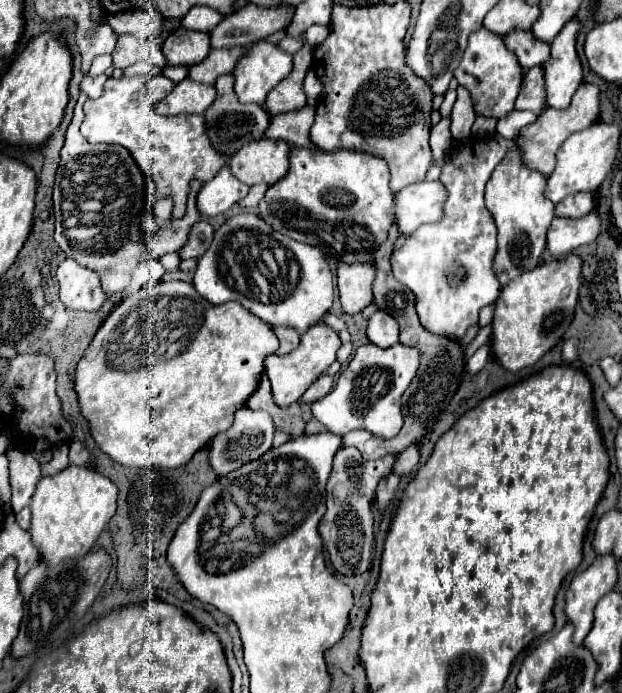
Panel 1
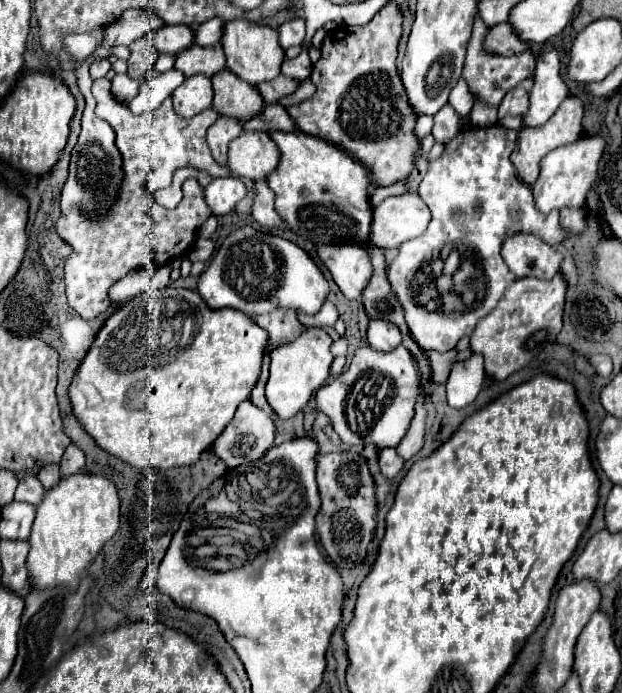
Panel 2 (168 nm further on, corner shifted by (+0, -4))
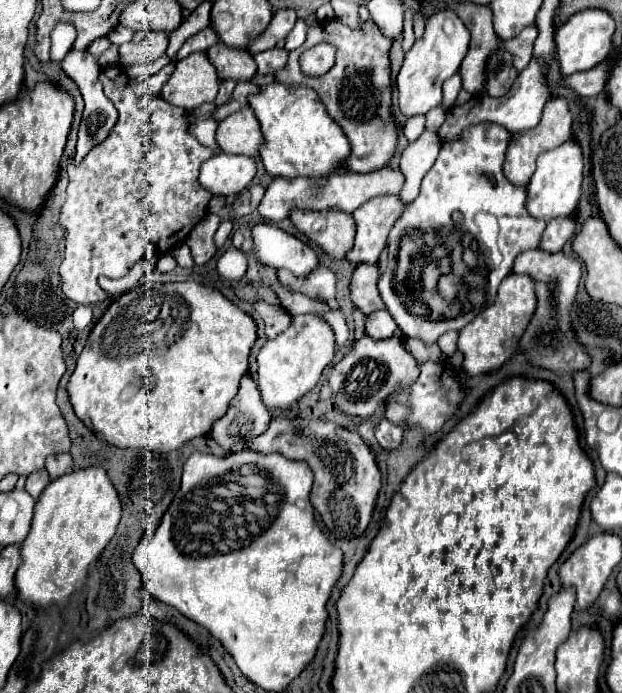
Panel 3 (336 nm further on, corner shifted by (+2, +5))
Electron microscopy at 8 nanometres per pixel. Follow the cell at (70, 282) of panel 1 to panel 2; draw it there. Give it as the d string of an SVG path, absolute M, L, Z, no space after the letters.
M98 79L92 93L98 101L96 113L116 131L116 147L122 153L124 179L116 201L106 215L90 217L82 209L72 207L68 215L60 215L56 221L58 235L74 249L64 267L68 305L84 319L94 319L110 307L110 301L106 301L108 289L132 269L144 267L152 259L166 265L172 259L186 255L196 241L196 231L212 215L197 179L184 182L183 199L172 211L154 201L154 191L168 187L174 171L180 167L198 167L210 175L228 175L228 171L214 161L206 141L206 129L216 121L216 111L204 109L198 115L184 119L176 115L172 99L168 97L158 109L134 115L126 103L112 95L108 79Z

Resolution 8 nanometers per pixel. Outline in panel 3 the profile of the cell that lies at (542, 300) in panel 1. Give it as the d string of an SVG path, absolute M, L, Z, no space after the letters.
M514 272L508 274L498 288L496 302L460 330L458 350L464 352L462 366L466 368L466 372L470 376L478 376L498 370L504 362L508 362L512 354L518 350L520 336L524 334L526 324L530 324L534 310L536 310L536 280L530 280L530 276L524 274Z

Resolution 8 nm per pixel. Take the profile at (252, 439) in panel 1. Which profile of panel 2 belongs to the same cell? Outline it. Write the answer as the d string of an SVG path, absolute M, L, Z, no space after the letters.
M250 399L242 401L234 419L214 441L212 451L228 465L236 467L242 461L256 461L274 443L274 421Z

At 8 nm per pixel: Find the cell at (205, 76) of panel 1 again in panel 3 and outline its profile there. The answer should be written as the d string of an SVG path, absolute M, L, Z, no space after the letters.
M208 26L208 28L200 30L196 36L188 38L188 40L182 44L182 48L180 48L178 54L176 54L176 60L180 62L180 60L184 60L188 54L192 54L192 52L208 52L208 48L212 48L212 44L218 44L218 42L220 42L220 38L216 36L214 28Z

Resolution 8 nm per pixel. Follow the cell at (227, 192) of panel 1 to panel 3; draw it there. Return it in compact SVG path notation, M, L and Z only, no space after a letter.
M218 154L200 166L200 184L216 196L238 194L256 176L256 162L248 156Z

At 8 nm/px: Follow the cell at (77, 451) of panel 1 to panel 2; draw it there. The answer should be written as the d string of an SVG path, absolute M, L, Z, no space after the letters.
M70 445L70 447L66 449L62 461L60 461L60 475L62 475L62 477L70 477L70 475L78 473L78 471L84 467L84 463L86 463L84 453L82 453L78 447Z

